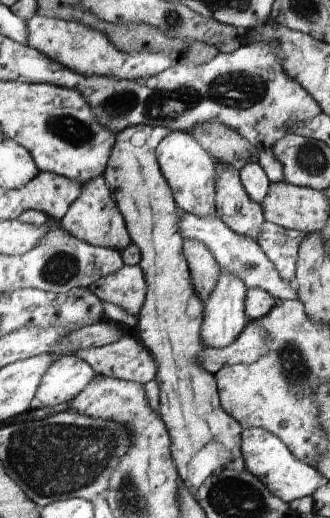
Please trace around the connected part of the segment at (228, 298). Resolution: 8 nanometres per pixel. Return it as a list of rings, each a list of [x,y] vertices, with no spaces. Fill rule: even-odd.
[[[221,273],[220,281],[205,303],[201,339],[206,348],[223,349],[241,336],[248,324],[244,314],[247,286],[234,275]]]

